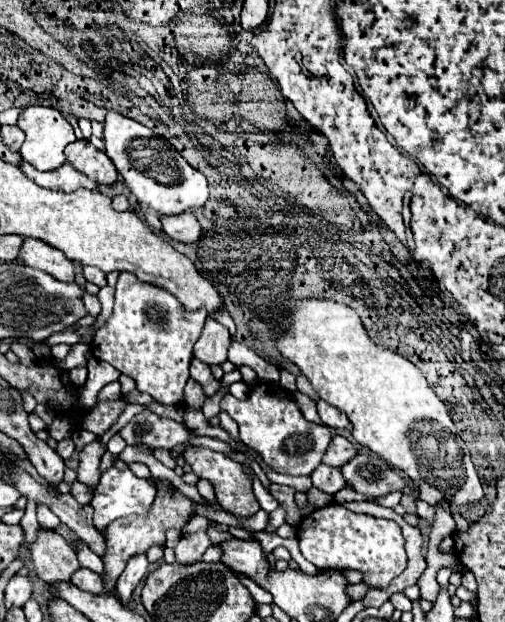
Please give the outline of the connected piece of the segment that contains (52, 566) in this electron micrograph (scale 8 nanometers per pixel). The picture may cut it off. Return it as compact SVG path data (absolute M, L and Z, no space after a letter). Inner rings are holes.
M39 530L35 544L23 548L29 552L35 572L49 586L59 582L71 582L71 576L79 570L79 560L75 550L53 530Z

